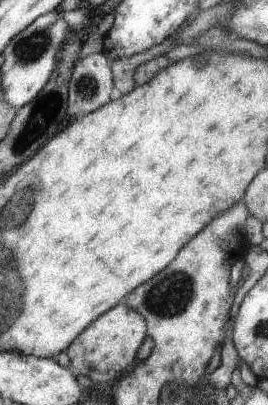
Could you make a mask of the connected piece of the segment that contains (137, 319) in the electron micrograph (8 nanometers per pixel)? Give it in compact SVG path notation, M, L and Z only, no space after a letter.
M120 303L96 318L66 349L74 373L88 377L98 387L109 387L128 367L134 365L138 347L146 339L146 320L134 309Z

